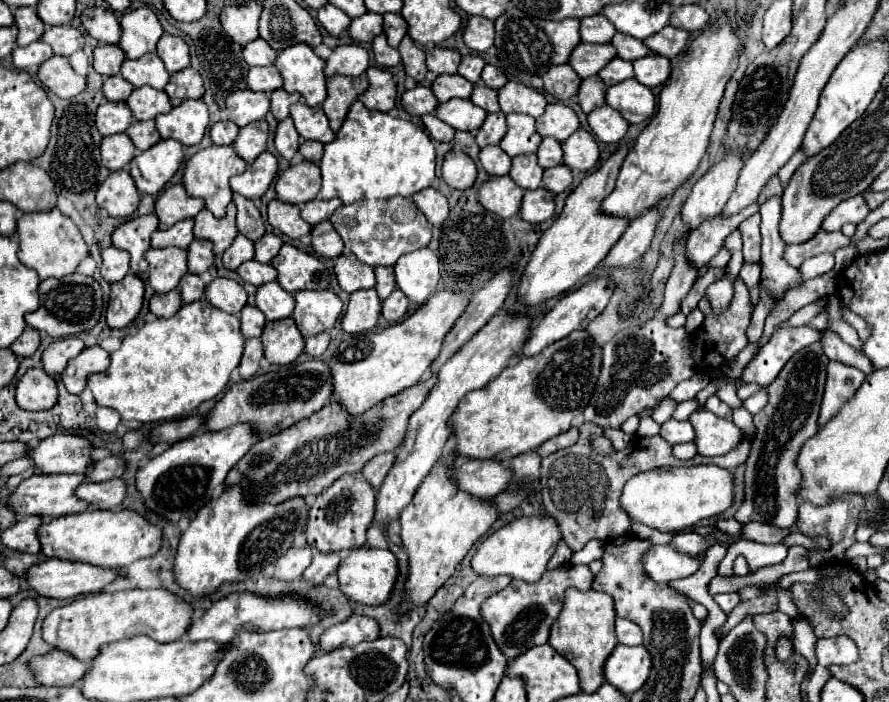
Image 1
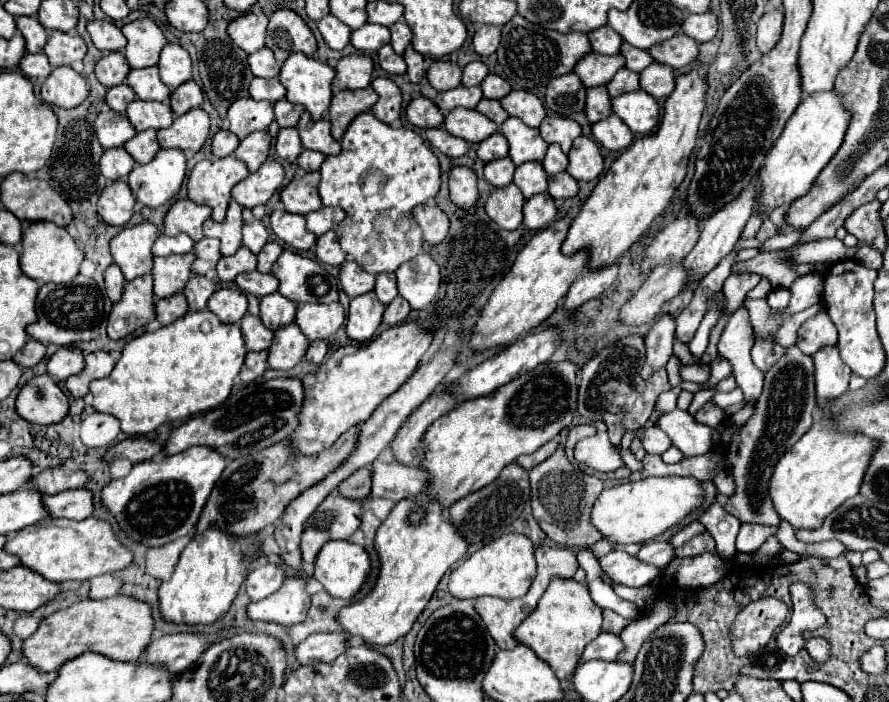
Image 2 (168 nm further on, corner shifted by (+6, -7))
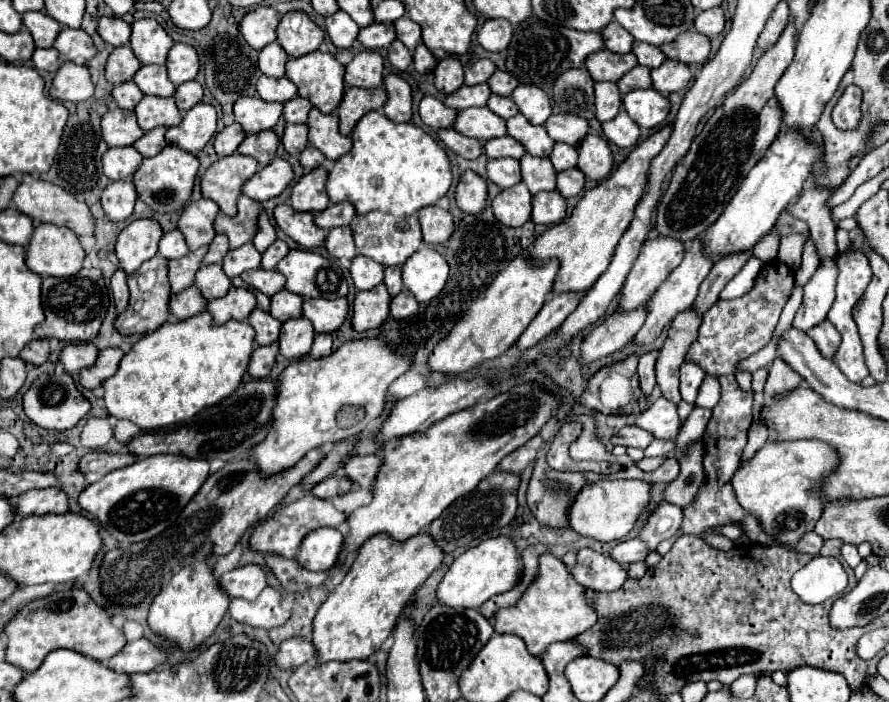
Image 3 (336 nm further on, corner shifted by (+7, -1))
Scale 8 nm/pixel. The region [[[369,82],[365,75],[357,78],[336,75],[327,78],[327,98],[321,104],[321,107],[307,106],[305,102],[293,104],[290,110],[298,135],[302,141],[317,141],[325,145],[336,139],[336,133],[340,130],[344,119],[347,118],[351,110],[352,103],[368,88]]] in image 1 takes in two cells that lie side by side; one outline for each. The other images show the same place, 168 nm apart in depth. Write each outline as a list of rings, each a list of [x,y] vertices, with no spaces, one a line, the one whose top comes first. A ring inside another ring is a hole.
[[[336,75],[327,78],[327,98],[321,104],[334,133],[338,133],[352,103],[368,88],[365,75],[357,78]]]
[[[297,102],[291,107],[290,117],[302,141],[317,141],[325,145],[336,139],[336,133],[331,130],[322,107],[311,107],[305,102]]]

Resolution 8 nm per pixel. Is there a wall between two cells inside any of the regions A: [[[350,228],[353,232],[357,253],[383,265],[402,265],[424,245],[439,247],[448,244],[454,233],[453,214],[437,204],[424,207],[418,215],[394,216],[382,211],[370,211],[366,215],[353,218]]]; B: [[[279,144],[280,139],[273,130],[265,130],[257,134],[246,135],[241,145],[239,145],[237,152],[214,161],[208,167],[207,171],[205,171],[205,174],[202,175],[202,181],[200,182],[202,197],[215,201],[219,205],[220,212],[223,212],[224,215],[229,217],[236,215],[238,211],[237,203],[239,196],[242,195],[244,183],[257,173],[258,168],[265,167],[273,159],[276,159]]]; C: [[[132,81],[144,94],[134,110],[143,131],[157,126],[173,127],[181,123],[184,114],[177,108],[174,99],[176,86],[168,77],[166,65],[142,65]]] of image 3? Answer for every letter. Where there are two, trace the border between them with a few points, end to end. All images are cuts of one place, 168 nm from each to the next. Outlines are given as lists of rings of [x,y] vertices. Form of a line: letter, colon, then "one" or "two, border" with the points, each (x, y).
A: two, border (418, 215), (422, 240), (425, 244)
B: two, border (237, 152), (252, 156), (260, 167)
C: two, border (144, 95), (159, 96), (173, 97)

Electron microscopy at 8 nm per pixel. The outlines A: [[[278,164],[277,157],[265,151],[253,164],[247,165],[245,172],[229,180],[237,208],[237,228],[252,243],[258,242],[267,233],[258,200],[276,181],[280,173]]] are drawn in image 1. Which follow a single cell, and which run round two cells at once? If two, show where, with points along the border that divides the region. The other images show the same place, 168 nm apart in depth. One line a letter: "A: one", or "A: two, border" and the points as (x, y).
A: two, border (233, 193), (239, 193), (257, 202)

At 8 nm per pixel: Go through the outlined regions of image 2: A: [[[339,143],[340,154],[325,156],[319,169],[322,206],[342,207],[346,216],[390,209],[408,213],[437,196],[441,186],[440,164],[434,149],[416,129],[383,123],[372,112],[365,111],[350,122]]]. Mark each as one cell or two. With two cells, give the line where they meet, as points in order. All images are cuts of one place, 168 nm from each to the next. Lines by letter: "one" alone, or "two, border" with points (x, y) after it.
A: one

